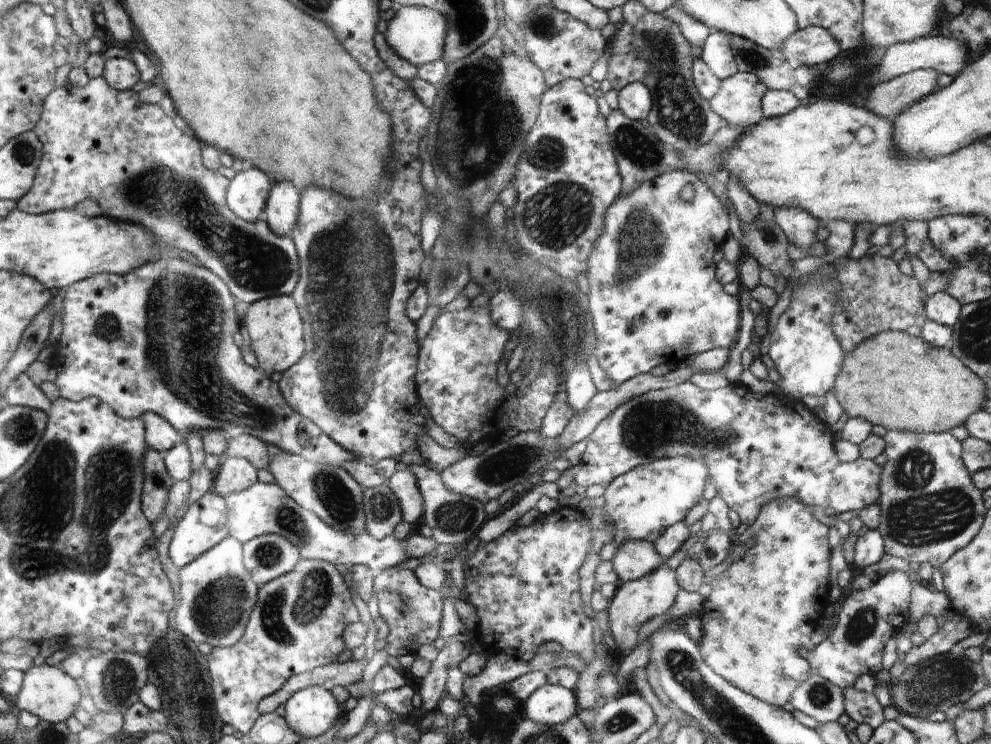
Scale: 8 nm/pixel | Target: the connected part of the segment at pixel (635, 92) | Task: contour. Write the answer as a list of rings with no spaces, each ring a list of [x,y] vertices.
[[[641,82],[630,83],[618,91],[618,109],[632,120],[647,119],[652,110],[652,100],[648,87]]]

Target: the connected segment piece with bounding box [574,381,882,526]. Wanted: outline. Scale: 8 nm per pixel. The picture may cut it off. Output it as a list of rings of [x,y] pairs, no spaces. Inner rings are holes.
[[[690,381],[677,384],[676,386],[651,390],[650,392],[631,398],[628,402],[621,404],[610,416],[607,416],[596,426],[594,432],[588,436],[588,443],[582,459],[578,466],[575,467],[576,476],[574,482],[576,485],[584,486],[587,488],[592,485],[601,485],[606,488],[608,484],[612,483],[617,476],[625,475],[627,472],[633,471],[638,467],[648,464],[650,461],[654,461],[659,458],[674,458],[675,456],[686,456],[686,458],[702,458],[706,462],[706,466],[710,468],[710,482],[715,483],[717,494],[728,505],[729,510],[734,510],[742,524],[750,526],[757,522],[757,517],[761,514],[762,508],[766,504],[772,503],[774,500],[780,498],[794,498],[794,500],[802,500],[806,506],[816,506],[816,508],[830,508],[834,510],[835,517],[842,512],[851,510],[855,513],[861,511],[863,508],[869,507],[871,504],[876,504],[881,499],[880,482],[882,466],[876,464],[872,459],[865,459],[859,457],[852,462],[840,462],[836,458],[836,452],[834,452],[834,442],[832,442],[832,436],[828,432],[828,426],[822,424],[809,409],[803,401],[795,400],[792,402],[792,398],[786,398],[786,394],[768,394],[768,396],[762,396],[760,400],[756,398],[746,398],[746,396],[738,396],[738,386],[734,386],[734,383],[728,383],[724,388],[717,388],[716,390],[702,390],[698,388],[696,384],[692,384]]]

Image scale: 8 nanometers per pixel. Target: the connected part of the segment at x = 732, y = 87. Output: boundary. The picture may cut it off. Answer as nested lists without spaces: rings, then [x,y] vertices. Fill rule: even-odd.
[[[737,71],[720,82],[720,88],[709,100],[709,105],[726,120],[728,127],[744,131],[762,122],[761,100],[768,89],[755,74]]]

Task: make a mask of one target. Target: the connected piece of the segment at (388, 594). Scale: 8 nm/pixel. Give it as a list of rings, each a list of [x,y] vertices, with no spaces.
[[[388,568],[386,572],[374,578],[374,594],[380,602],[380,616],[388,624],[388,636],[384,651],[390,654],[390,659],[395,661],[402,654],[416,654],[420,646],[432,644],[439,637],[440,622],[443,614],[443,600],[445,592],[426,590],[416,575],[410,570]]]

